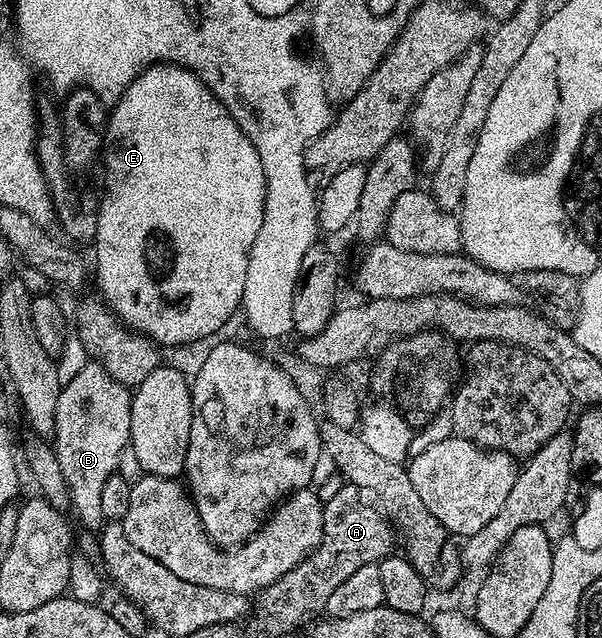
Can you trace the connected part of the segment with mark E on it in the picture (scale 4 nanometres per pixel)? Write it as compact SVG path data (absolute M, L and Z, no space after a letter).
M157 62L153 66L148 66L131 85L123 92L123 96L112 103L111 109L107 114L105 124L105 145L103 147L103 162L105 158L105 195L102 196L101 202L96 207L97 211L97 236L95 239L95 247L97 246L97 286L101 289L100 297L104 299L110 310L129 327L130 330L137 331L138 334L145 334L152 342L156 342L162 348L168 346L185 346L188 342L197 342L200 338L209 338L216 330L221 330L229 322L229 317L233 313L238 313L241 297L243 296L243 288L247 284L247 264L249 263L249 253L251 252L251 244L255 244L255 236L259 236L259 228L263 228L263 208L265 207L265 176L263 174L263 160L259 156L259 152L255 152L255 144L251 144L251 140L247 140L247 136L243 132L243 128L239 128L239 124L231 116L231 112L227 112L227 108L215 97L207 88L207 84L203 84L203 80L195 72L191 72L186 66L177 66L174 62Z

